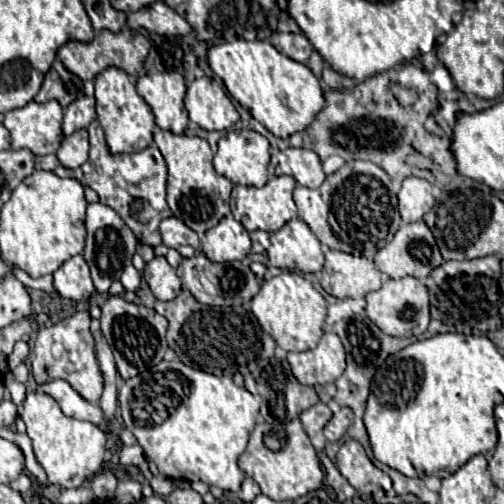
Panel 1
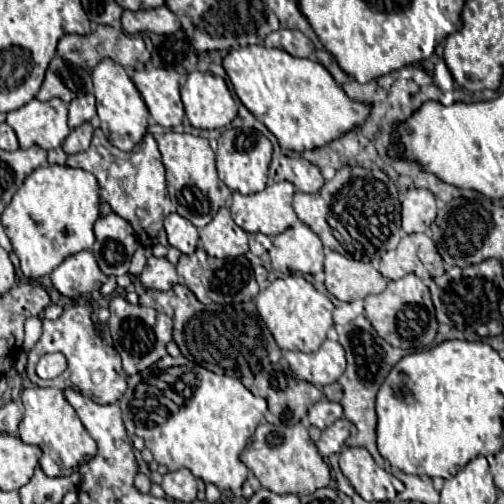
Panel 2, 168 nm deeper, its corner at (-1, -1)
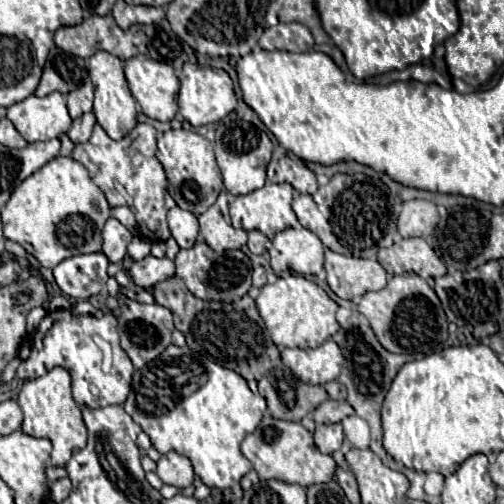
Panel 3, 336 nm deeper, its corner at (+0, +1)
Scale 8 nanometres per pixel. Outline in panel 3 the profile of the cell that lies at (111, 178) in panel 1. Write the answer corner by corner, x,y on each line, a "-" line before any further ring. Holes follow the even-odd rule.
137,123
121,141
113,141
101,125
95,125
87,143
79,143
73,151
73,159
83,163
91,181
105,193
111,207
125,205
137,219
137,231
145,241
167,241
171,237
167,227
167,211
175,205
167,191
167,177
163,165
155,157
157,141
155,129
147,123

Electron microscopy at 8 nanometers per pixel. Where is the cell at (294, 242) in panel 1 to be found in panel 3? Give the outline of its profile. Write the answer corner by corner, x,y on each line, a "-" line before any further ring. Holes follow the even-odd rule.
309,229
279,231
271,243
289,269
301,275
315,275
323,269
323,243

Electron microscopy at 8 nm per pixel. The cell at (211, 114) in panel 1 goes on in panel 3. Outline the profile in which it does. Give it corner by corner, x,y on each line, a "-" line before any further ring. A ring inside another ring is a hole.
185,63
183,71
179,75
179,81
181,81
181,89
179,89
179,97
177,97
179,113
193,127
215,123
237,107
233,81
223,69
211,69
211,67
201,67
197,63

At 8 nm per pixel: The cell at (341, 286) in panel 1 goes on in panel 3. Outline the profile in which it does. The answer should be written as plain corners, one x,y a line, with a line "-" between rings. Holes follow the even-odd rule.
327,247
325,271
331,291
341,299
357,299
367,291
383,289
387,283
387,273
375,259
345,257

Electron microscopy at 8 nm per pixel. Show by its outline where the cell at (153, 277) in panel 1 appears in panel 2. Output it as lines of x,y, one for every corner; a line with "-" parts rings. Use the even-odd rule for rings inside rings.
150,257
144,267
144,277
140,275
140,281
146,289
168,291
168,289
172,289
172,285
178,283
178,275
176,275
174,265
166,257
162,257
162,259

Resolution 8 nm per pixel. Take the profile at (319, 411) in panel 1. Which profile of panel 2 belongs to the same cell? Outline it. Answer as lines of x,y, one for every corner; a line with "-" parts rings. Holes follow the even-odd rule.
322,399
308,409
308,421
310,421
310,425
314,425
318,429
326,429
328,425
332,425
340,417
342,417
340,405
332,403
328,399

